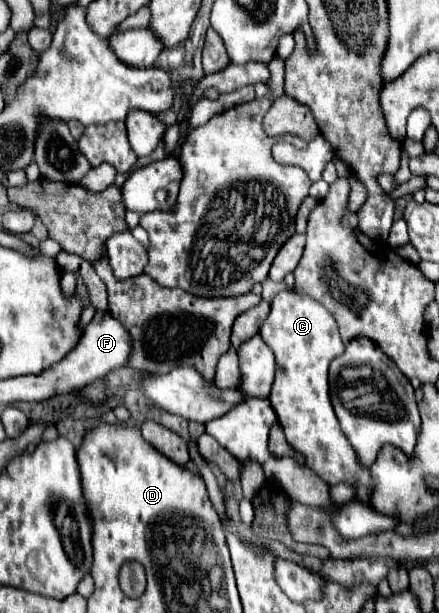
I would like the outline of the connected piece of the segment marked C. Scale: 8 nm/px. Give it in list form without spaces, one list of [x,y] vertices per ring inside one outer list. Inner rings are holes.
[[[284,290],[272,300],[272,310],[260,328],[260,336],[276,356],[276,380],[268,400],[284,428],[286,440],[306,456],[306,466],[324,482],[358,484],[358,500],[368,500],[372,488],[370,472],[360,466],[354,448],[340,432],[328,394],[328,364],[344,352],[334,316],[310,296]]]

